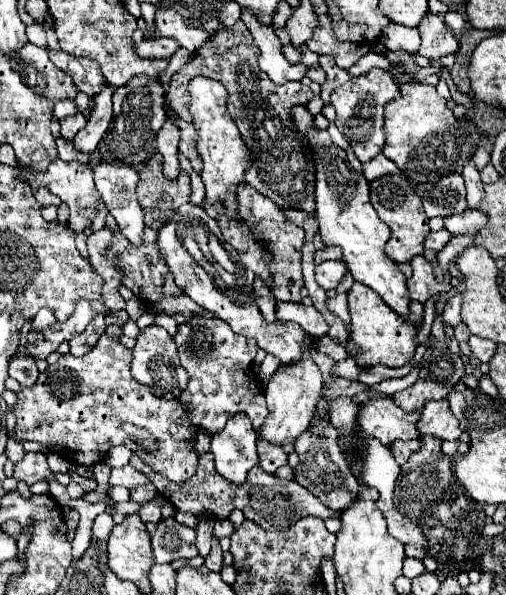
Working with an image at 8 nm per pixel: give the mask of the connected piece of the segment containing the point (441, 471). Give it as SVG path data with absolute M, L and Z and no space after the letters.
M423 435L421 447L401 465L401 473L399 473L395 495L393 495L395 507L409 517L413 517L413 515L419 517L433 501L439 499L439 495L449 485L449 481L453 477L451 467L453 467L453 461L441 453L441 441L437 437Z

